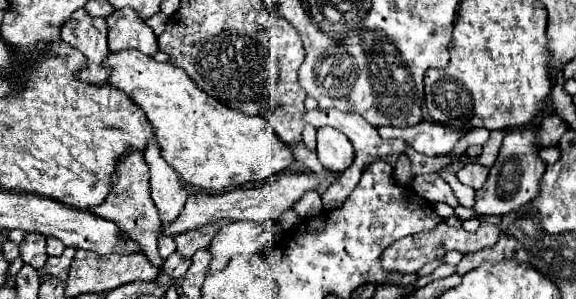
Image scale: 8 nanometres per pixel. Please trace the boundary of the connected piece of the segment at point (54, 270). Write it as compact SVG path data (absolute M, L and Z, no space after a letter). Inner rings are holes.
M65 247L65 251L63 251L61 257L49 257L47 263L45 263L45 267L39 269L39 275L49 273L49 275L65 281L67 279L67 273L69 273L69 265L71 265L71 261L75 257L75 251L77 249L73 249L73 247Z

